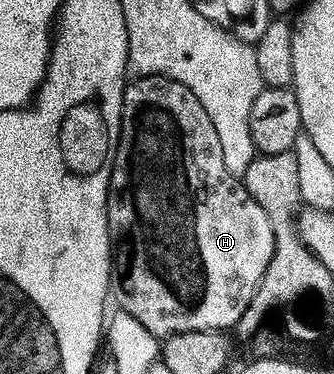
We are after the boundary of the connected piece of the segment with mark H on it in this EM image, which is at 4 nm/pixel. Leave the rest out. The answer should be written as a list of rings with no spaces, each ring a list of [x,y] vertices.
[[[160,76],[134,78],[127,81],[122,101],[122,134],[118,137],[114,171],[110,177],[110,192],[112,201],[108,209],[112,231],[112,274],[116,279],[116,294],[118,290],[120,310],[140,320],[140,324],[144,324],[145,328],[148,328],[149,332],[159,340],[165,340],[180,332],[200,332],[201,330],[226,332],[237,327],[252,296],[256,296],[260,280],[274,255],[274,233],[264,208],[260,208],[260,204],[252,200],[245,185],[234,178],[232,172],[228,172],[228,167],[224,165],[224,148],[220,148],[220,136],[216,136],[216,124],[212,124],[212,116],[204,112],[204,104],[200,104],[200,100],[196,100],[194,93],[184,88],[184,84]]]

